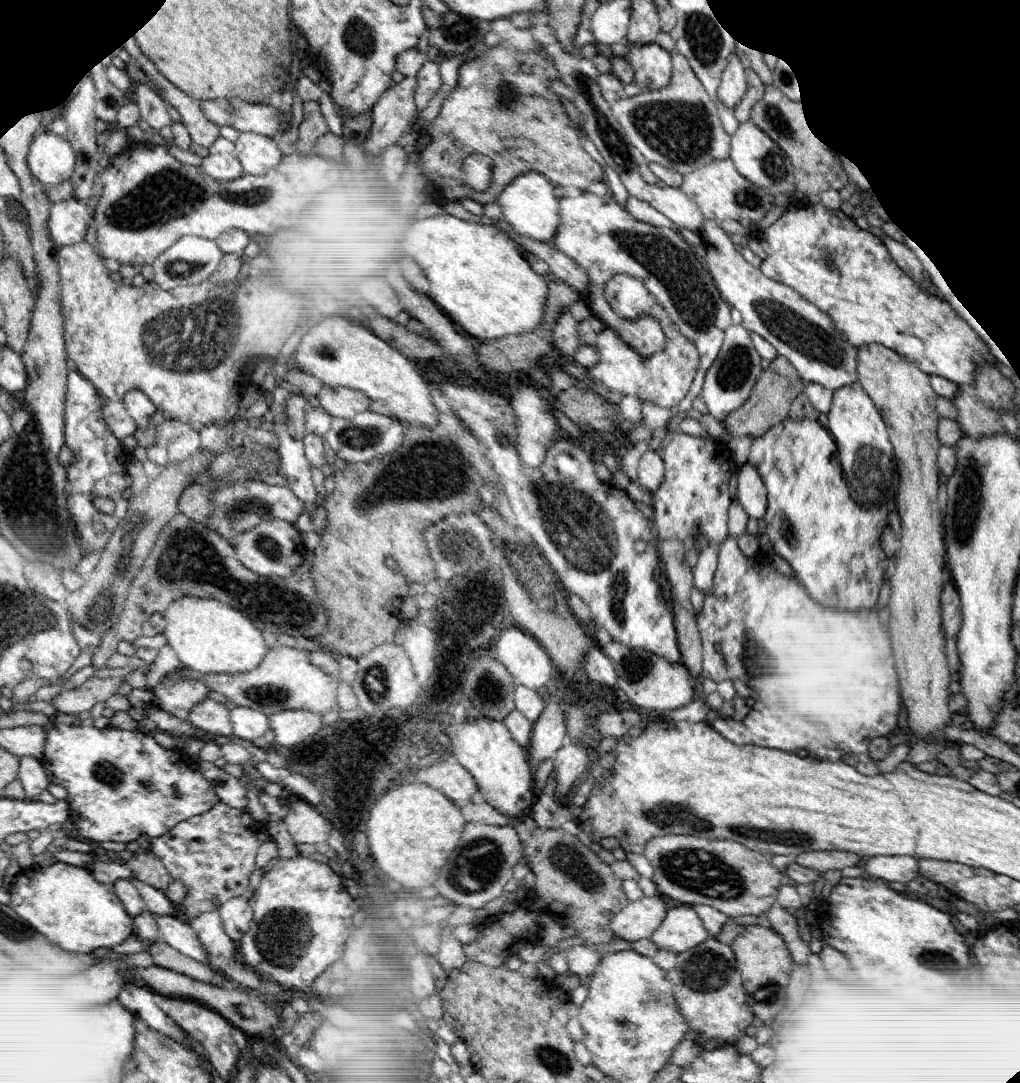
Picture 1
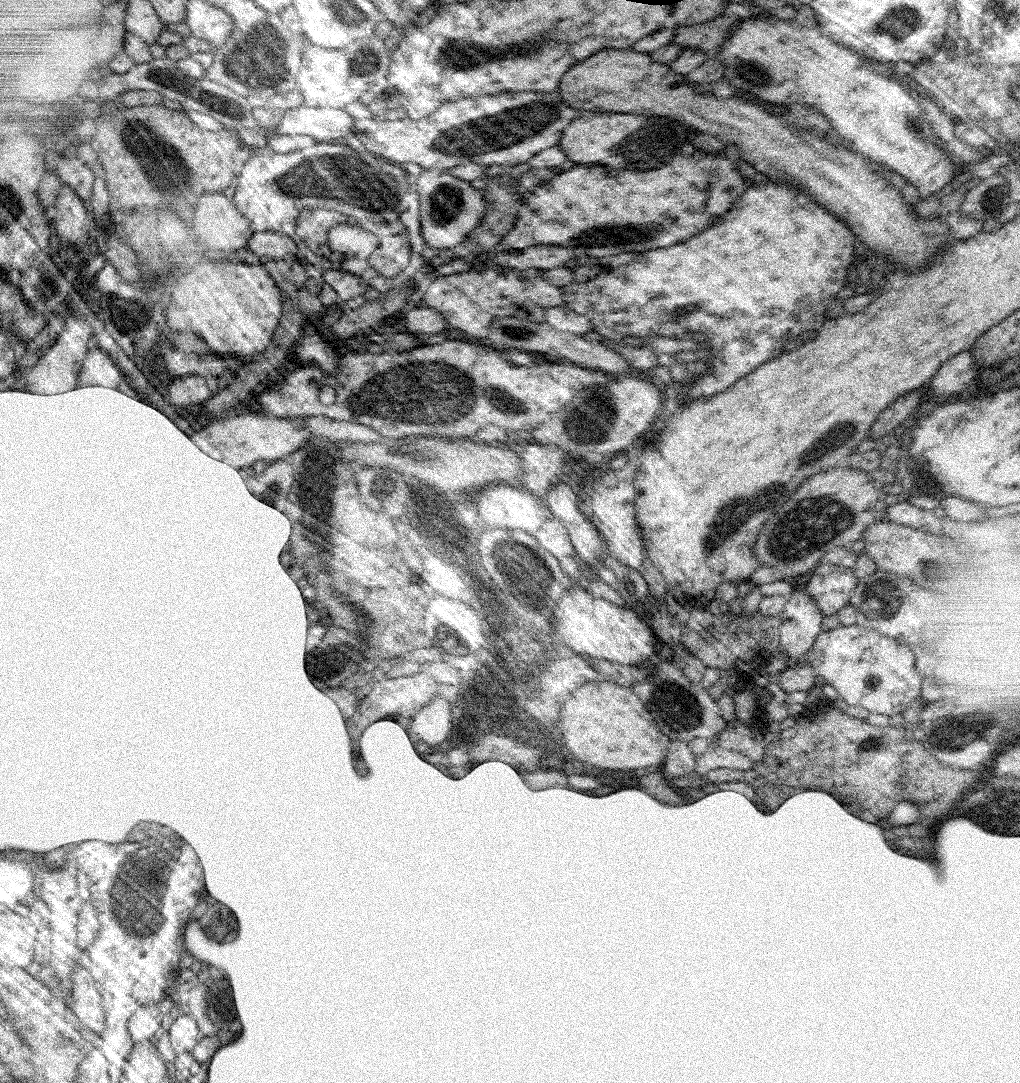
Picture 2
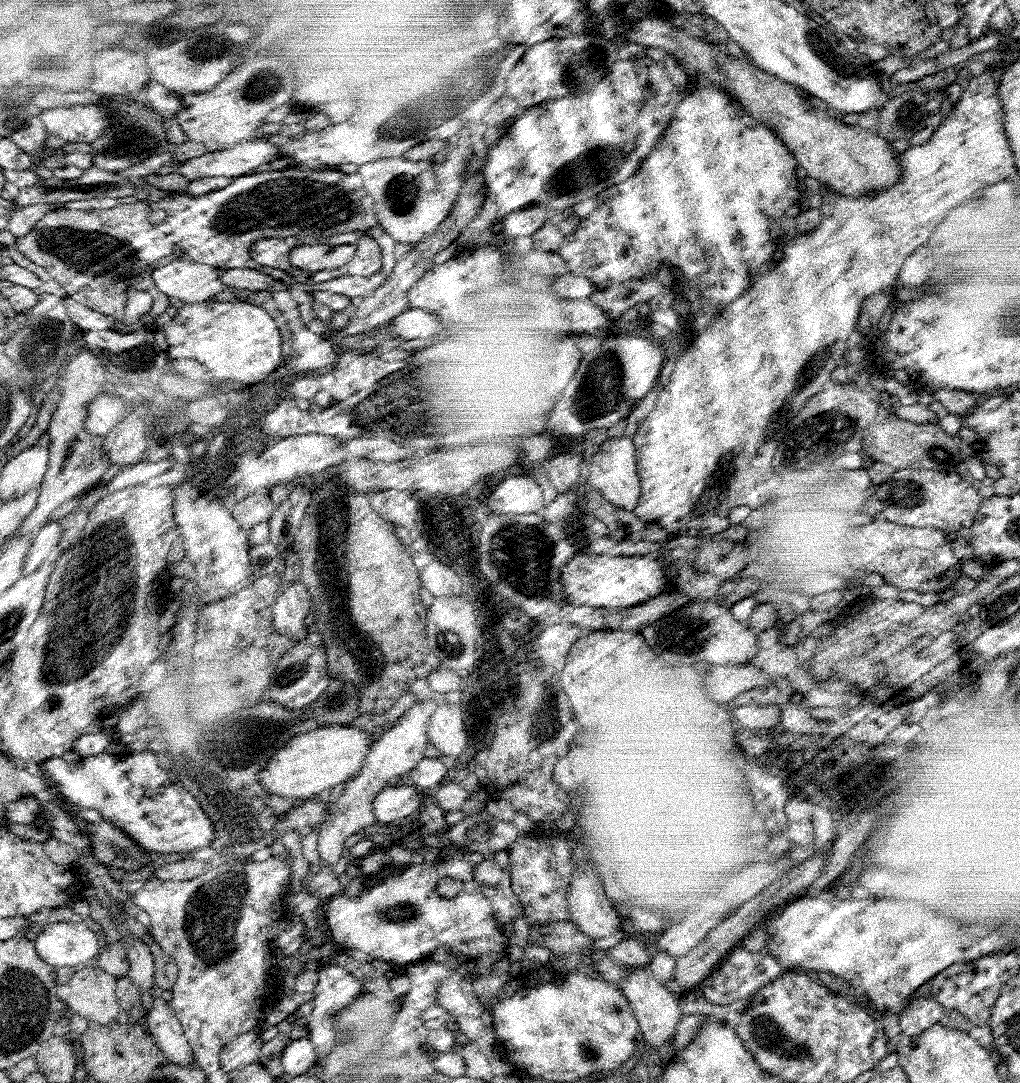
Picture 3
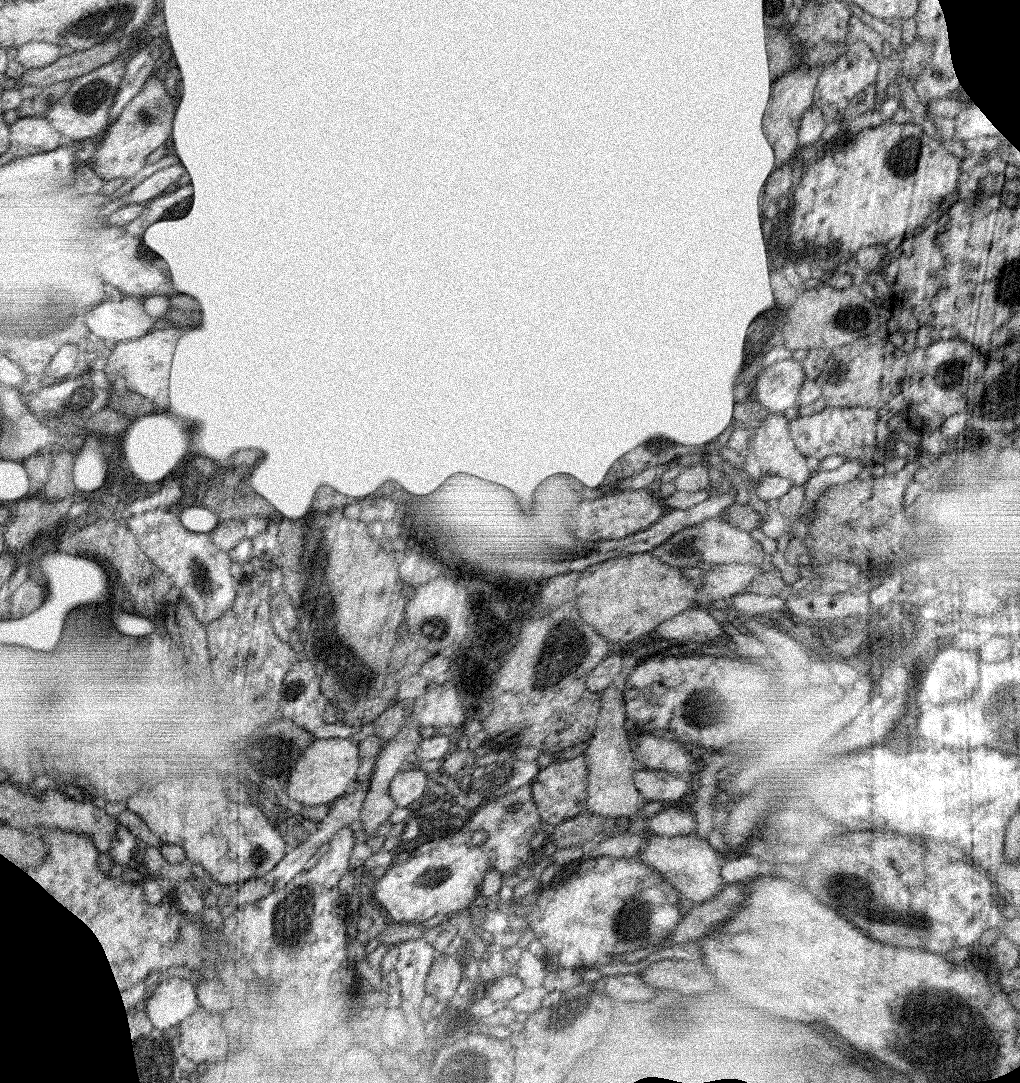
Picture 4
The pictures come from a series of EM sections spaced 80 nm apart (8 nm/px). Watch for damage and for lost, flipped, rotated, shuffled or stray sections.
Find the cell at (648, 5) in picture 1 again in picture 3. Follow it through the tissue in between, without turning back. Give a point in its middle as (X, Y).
(25, 128)

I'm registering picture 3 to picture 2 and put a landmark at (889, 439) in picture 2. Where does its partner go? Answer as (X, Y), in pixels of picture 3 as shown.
(871, 348)

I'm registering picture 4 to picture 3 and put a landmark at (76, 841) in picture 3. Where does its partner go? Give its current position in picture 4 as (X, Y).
(169, 881)

